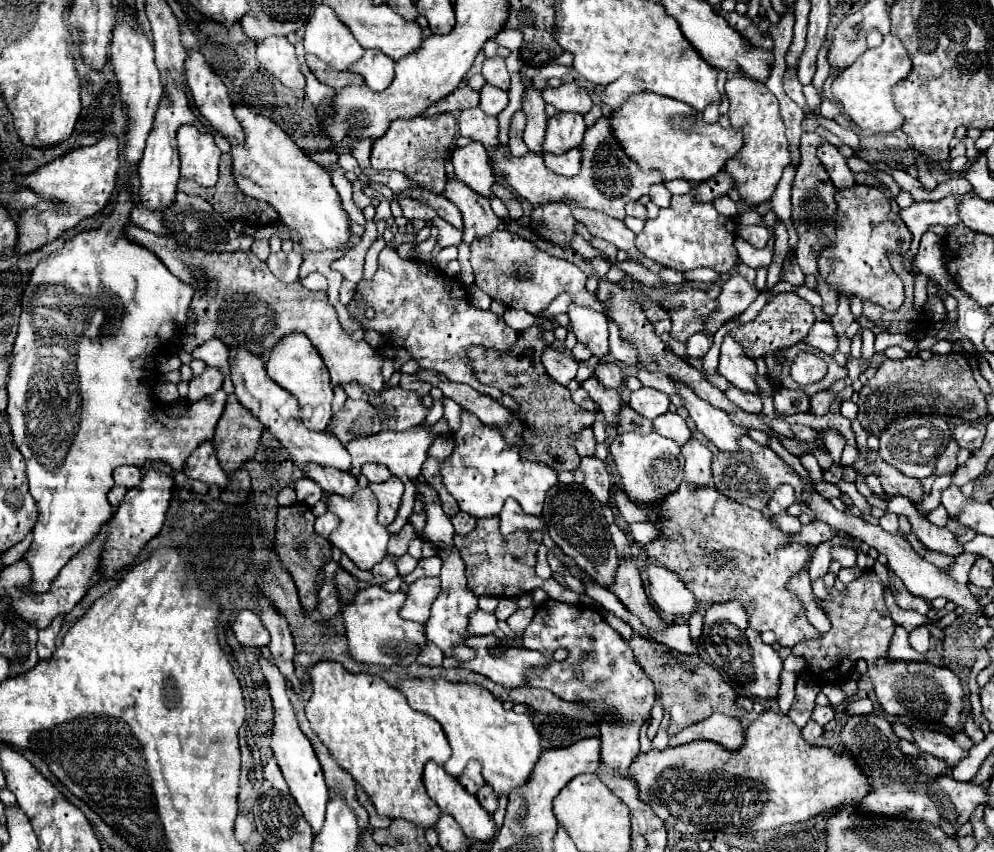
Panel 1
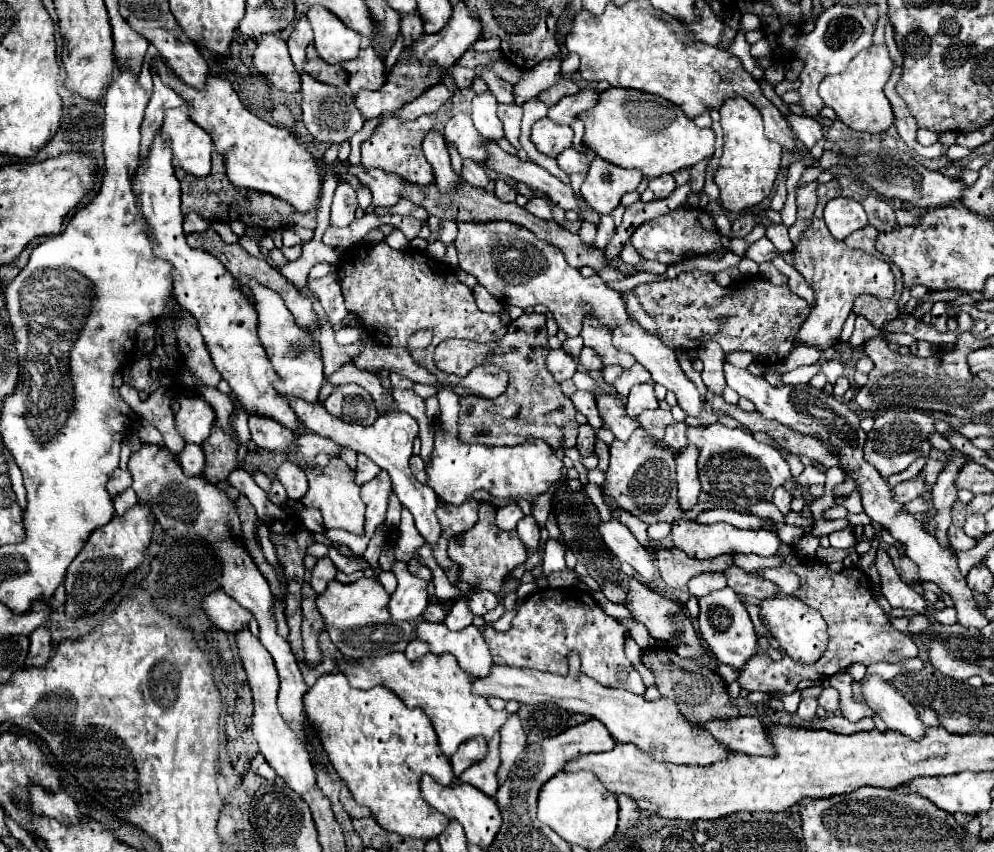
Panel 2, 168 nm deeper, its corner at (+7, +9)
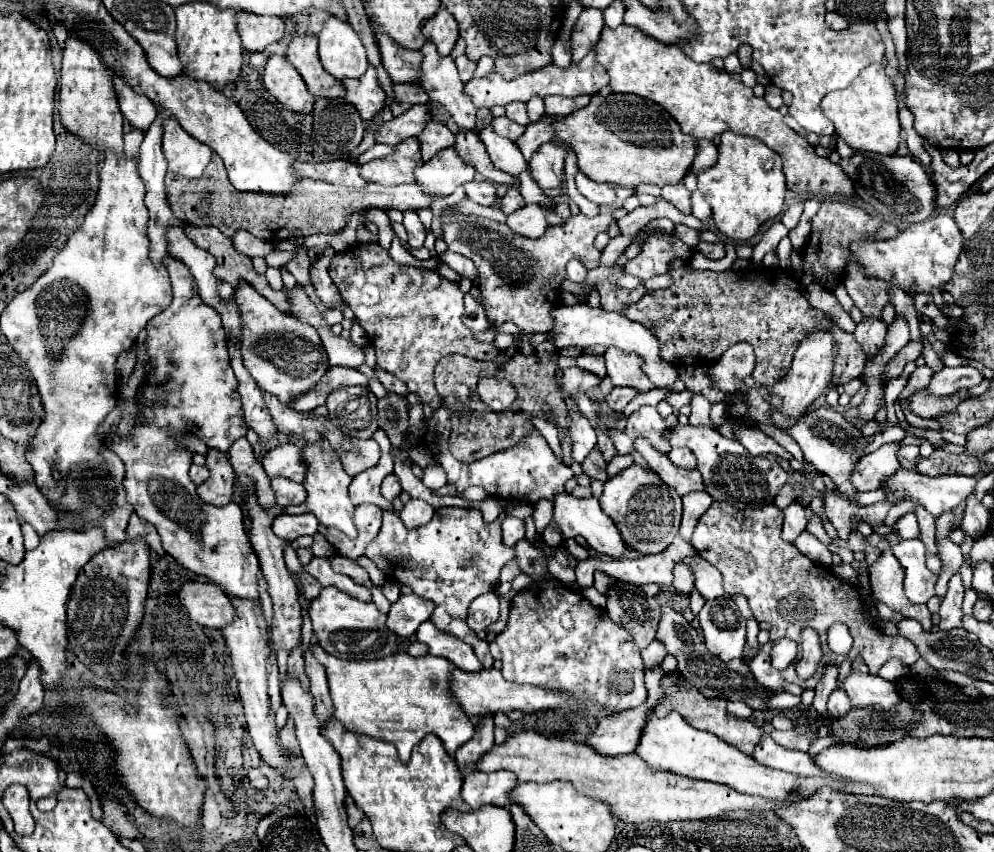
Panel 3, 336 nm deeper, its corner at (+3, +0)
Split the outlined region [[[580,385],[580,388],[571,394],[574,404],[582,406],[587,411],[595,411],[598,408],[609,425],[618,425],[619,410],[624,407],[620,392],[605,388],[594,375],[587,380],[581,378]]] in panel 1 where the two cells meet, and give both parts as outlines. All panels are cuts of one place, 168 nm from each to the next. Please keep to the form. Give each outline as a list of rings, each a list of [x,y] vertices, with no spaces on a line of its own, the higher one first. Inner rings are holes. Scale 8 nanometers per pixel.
[[[594,375],[587,380],[581,378],[580,385],[580,388],[585,389],[589,393],[589,397],[596,402],[596,407],[604,414],[607,423],[613,427],[618,425],[619,410],[624,407],[620,392],[605,388]]]
[[[578,388],[577,391],[573,392],[571,398],[574,404],[582,406],[587,409],[587,411],[595,411],[597,409],[596,402],[589,397],[589,393],[583,388]]]

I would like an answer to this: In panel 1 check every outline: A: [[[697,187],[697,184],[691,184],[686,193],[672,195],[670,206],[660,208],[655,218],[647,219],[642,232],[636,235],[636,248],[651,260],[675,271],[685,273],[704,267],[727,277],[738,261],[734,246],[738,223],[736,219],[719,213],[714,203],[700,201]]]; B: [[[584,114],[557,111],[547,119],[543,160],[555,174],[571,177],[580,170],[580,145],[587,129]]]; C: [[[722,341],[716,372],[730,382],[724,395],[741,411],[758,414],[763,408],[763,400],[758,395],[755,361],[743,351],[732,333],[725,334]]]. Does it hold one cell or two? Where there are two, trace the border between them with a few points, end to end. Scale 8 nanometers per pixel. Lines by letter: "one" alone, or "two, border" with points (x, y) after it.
A: one
B: two, border (579, 147), (571, 147), (557, 154), (549, 151), (544, 153)
C: two, border (730, 384), (732, 383), (745, 391), (757, 393)

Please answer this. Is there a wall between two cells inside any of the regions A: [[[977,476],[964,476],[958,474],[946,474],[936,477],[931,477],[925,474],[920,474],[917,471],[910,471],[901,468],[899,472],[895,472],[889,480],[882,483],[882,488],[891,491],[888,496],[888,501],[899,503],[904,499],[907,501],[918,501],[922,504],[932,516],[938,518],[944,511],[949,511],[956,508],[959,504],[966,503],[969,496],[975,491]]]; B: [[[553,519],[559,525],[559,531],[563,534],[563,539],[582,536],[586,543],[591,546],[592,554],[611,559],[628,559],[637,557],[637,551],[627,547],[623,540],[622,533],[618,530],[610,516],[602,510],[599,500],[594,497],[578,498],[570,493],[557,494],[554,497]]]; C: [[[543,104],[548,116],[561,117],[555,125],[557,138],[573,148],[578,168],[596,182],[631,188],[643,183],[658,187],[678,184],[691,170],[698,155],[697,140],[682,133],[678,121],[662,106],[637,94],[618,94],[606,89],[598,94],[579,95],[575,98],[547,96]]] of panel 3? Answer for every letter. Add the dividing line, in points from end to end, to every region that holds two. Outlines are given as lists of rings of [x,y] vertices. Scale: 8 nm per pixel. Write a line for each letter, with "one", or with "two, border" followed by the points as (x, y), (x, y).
A: one
B: one
C: two, border (591, 95), (588, 102), (581, 108), (561, 117)

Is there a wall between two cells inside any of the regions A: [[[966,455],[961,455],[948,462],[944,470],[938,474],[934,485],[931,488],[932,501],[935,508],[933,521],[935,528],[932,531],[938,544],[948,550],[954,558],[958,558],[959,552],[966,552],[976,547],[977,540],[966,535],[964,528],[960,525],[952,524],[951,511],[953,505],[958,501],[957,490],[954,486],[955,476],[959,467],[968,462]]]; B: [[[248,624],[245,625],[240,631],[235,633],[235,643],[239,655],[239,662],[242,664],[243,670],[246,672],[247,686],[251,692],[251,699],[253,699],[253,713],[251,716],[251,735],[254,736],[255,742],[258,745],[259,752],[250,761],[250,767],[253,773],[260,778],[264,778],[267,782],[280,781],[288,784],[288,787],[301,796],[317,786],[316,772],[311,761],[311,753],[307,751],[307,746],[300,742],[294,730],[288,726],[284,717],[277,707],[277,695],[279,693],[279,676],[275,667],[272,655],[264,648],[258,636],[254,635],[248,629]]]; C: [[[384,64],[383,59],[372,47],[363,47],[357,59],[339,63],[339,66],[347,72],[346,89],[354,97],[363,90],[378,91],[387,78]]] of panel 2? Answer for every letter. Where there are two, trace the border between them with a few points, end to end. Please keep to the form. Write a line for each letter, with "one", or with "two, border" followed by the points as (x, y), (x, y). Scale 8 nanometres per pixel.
A: two, border (953, 524), (948, 528), (947, 537), (949, 544), (958, 552)
B: two, border (259, 751), (269, 765), (278, 778)
C: one

